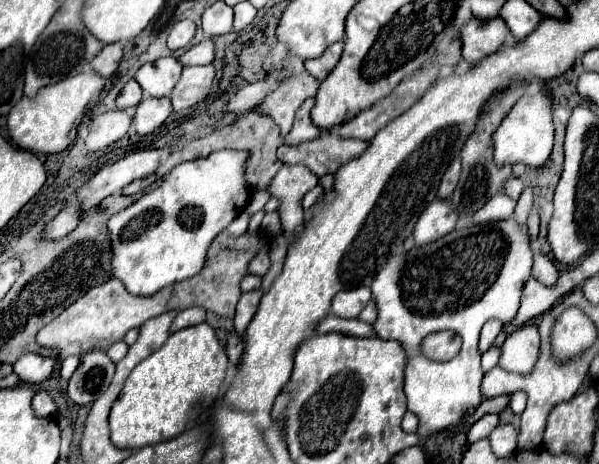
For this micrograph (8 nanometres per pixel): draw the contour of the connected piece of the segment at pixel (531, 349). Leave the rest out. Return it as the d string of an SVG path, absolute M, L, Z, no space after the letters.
M527 323L501 345L499 367L511 373L531 373L541 349L541 337L535 323Z

